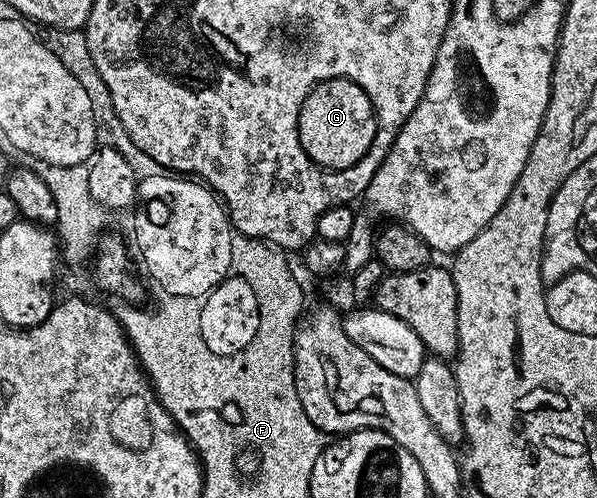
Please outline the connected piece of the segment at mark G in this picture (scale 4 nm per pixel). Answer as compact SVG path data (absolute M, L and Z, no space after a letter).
M332 78L315 84L298 114L298 136L303 154L319 167L342 171L361 162L378 135L374 103L362 87L350 79Z

